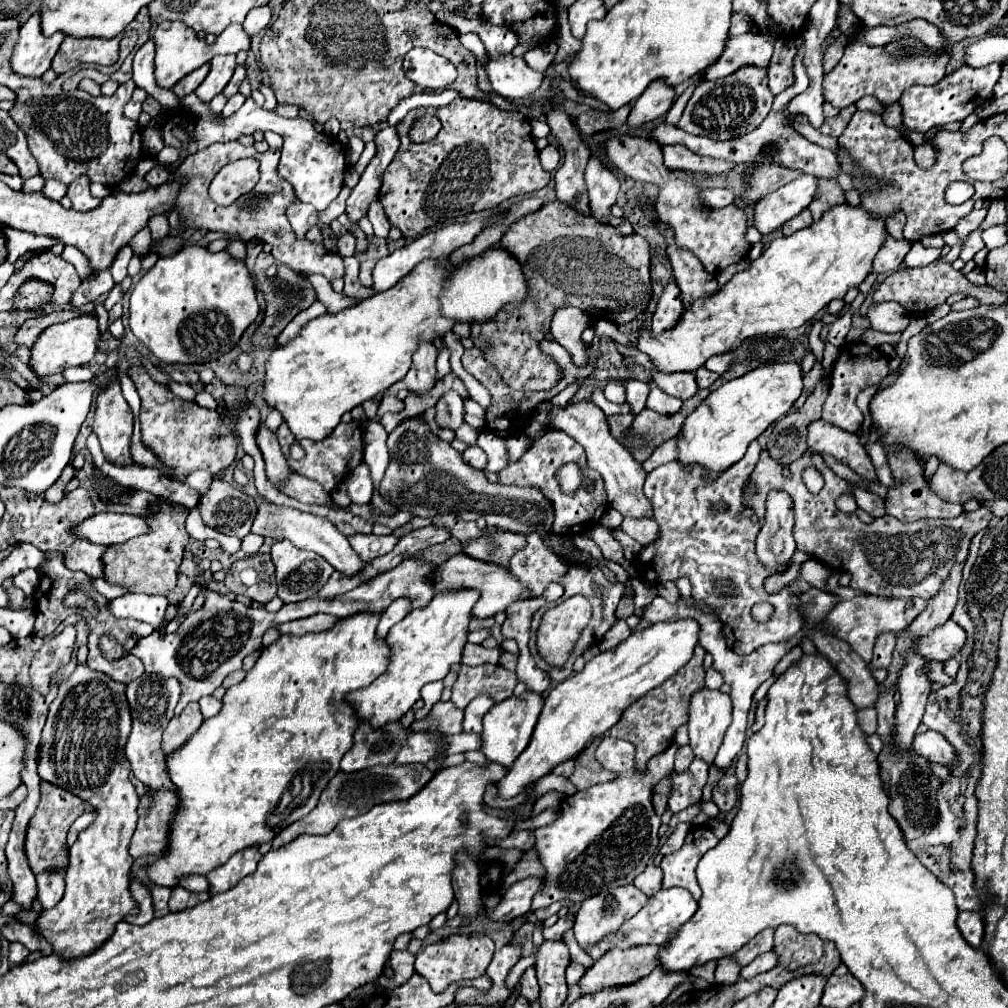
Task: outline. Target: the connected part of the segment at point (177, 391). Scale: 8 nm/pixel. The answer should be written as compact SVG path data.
M168 381L168 383L166 383L166 387L168 387L168 389L170 389L174 395L178 395L180 399L194 399L194 395L196 395L194 387L192 387L192 385L188 385L188 383Z

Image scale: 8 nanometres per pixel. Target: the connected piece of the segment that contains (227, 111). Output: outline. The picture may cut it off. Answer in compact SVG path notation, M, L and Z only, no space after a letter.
M236 93L234 97L230 97L228 99L228 103L226 103L226 107L224 107L224 111L222 111L222 115L224 117L230 117L230 115L234 115L240 107L242 107L242 103L246 101L246 97L242 95L242 93Z

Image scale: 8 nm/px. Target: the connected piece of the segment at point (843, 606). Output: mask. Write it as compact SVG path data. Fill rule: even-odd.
M876 595L854 597L850 601L840 601L828 613L828 617L822 621L820 627L824 629L824 633L830 633L830 635L846 641L852 647L852 651L856 651L866 663L870 663L876 637L884 631L900 633L904 627L908 627L920 615L924 605L926 605L926 601L920 597L914 597L914 599L894 599L894 597L876 597Z

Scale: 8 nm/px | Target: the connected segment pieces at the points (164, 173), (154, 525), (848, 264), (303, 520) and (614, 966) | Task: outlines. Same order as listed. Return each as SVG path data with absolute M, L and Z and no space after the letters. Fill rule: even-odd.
M156 165L152 171L148 171L146 173L146 177L144 177L152 187L156 187L156 185L162 185L164 181L168 181L170 179L170 173L168 173L168 169L166 167L162 167L162 165Z
M168 501L148 517L150 533L142 537L134 537L122 545L110 545L104 555L106 565L106 581L128 587L132 593L158 593L166 595L176 587L178 567L182 563L182 553L190 535L184 529L186 513L174 509Z
M836 205L828 213L822 215L820 221L812 223L806 229L796 231L790 237L774 239L766 251L750 263L748 269L736 273L726 285L722 285L716 293L704 295L696 299L690 307L686 307L680 315L676 327L654 335L646 331L638 337L638 349L648 355L656 371L662 373L692 373L704 363L722 353L736 351L746 339L762 337L768 333L790 331L802 327L810 321L820 309L824 309L832 299L844 299L850 287L858 287L866 275L872 271L872 261L886 239L886 227L882 219L872 219L864 207L852 205Z
M260 503L256 519L252 523L252 533L262 535L262 537L272 537L274 541L288 539L288 541L296 543L296 547L300 547L300 549L314 551L314 553L322 555L336 571L344 573L346 577L354 577L366 565L364 561L360 561L356 551L350 547L348 537L342 535L328 519L308 515L308 513L302 513L302 511L294 511L290 507L278 507L278 505L272 505L272 503Z
M642 945L642 947L630 947L626 951L612 949L602 959L598 959L582 977L578 983L582 989L582 995L598 993L604 987L616 987L616 985L632 985L640 981L644 975L648 975L658 963L656 945Z

